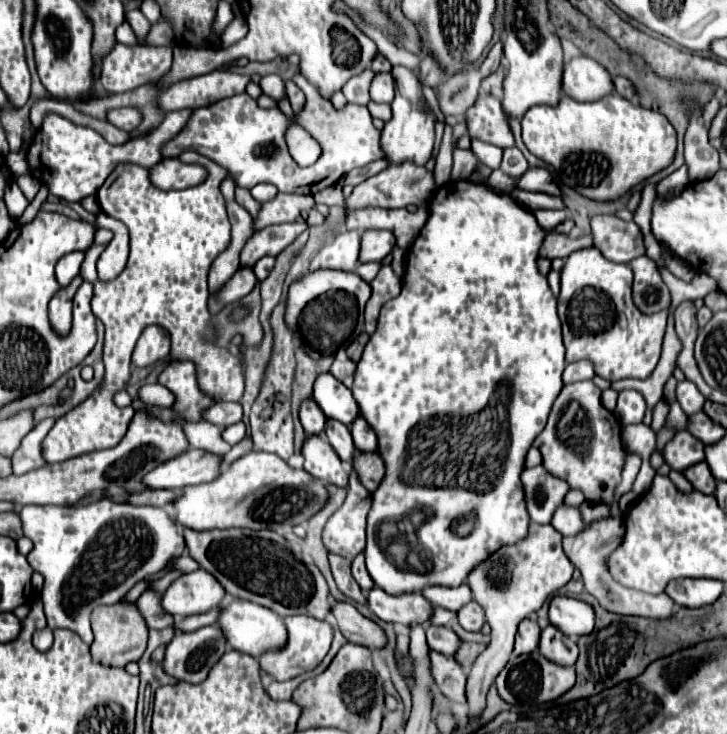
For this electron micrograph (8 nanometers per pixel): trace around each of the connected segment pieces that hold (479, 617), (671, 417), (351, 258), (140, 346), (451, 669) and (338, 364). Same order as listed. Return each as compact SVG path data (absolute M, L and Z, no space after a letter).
M470 602L458 612L458 622L468 632L480 632L480 628L486 624L486 616L476 602Z
M676 400L670 404L670 414L668 414L668 420L666 422L670 426L674 426L676 430L682 430L686 426L686 414L682 412L682 408L680 408L680 404Z
M342 232L332 242L324 244L310 262L310 270L334 268L334 270L354 270L360 252L360 234Z
M146 326L136 342L132 364L148 366L170 354L170 334L162 326Z
M434 650L428 652L428 660L432 678L440 688L440 692L458 704L466 704L466 694L464 694L466 674L462 672L460 664L454 658L446 658Z
M344 354L336 356L330 372L332 372L344 386L352 388L352 378L354 378L354 372L356 372L356 364L354 364L350 358L346 358Z

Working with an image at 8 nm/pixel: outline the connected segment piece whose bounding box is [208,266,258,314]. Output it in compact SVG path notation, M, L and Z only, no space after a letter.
M242 266L230 278L230 282L224 284L224 288L220 288L220 290L210 294L210 298L208 298L208 310L212 314L218 314L224 306L228 306L228 304L244 298L246 294L250 294L252 288L256 286L256 282L258 282L258 278L256 278L254 270L250 266Z

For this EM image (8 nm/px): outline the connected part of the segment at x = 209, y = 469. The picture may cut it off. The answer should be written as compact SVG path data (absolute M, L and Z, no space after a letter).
M188 449L180 458L164 462L150 474L146 474L144 484L150 488L170 488L180 490L184 486L204 484L214 480L222 472L222 456L200 449Z

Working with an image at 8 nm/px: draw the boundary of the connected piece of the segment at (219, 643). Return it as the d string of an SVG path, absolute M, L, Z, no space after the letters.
M212 624L194 632L176 634L166 648L162 664L176 680L200 684L226 650L226 636L216 624Z

